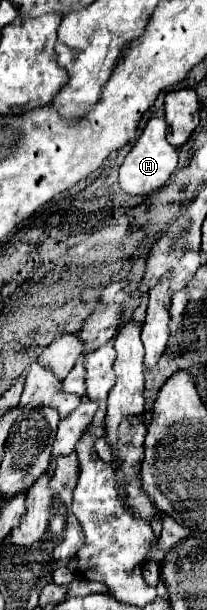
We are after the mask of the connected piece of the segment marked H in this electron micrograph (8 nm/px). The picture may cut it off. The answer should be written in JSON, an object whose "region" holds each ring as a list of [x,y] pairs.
{"region":[[[151,118],[119,168],[119,184],[123,192],[131,196],[147,196],[169,180],[169,176],[177,168],[177,148],[171,146],[165,136],[167,136],[167,122],[161,118]]]}

